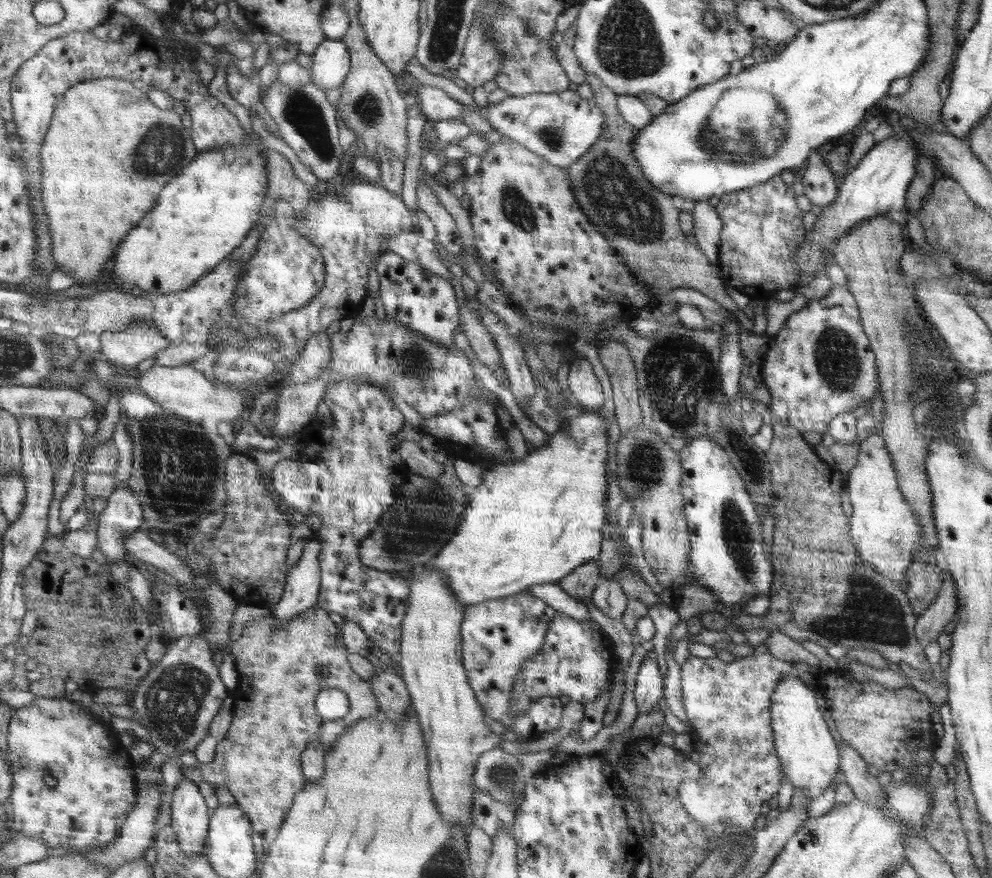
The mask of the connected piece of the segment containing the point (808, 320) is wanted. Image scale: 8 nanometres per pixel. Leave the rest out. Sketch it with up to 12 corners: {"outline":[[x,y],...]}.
{"outline":[[845,286],[811,300],[761,362],[771,424],[827,432],[875,394]]}

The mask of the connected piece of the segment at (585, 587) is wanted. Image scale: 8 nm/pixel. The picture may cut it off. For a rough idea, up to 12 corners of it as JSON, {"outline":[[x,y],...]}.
{"outline":[[597,558],[571,570],[559,584],[573,600],[599,584]]}

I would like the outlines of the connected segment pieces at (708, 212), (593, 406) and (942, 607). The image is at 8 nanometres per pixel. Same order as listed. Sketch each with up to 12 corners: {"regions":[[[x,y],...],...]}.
{"regions":[[[695,202],[693,236],[717,270],[721,220],[707,202]],[[571,362],[567,394],[587,410],[603,406],[601,386],[587,362]],[[951,578],[931,606],[917,616],[915,636],[923,646],[937,642],[959,610]]]}

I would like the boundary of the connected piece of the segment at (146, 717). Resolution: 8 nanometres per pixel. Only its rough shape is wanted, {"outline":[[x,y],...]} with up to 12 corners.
{"outline":[[203,636],[167,646],[131,698],[167,762],[231,696]]}

